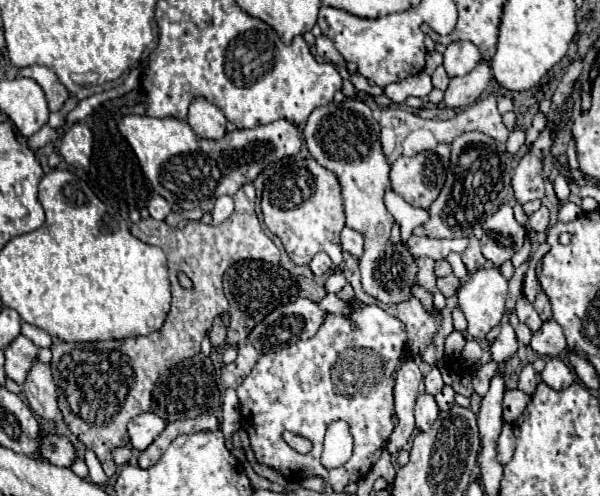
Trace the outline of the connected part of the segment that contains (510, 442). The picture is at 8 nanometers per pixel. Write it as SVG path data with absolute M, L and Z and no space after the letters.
M506 423L506 425L502 427L500 439L498 439L498 461L500 461L502 465L506 465L506 463L512 459L515 448L516 439L514 433L512 433L512 425Z

